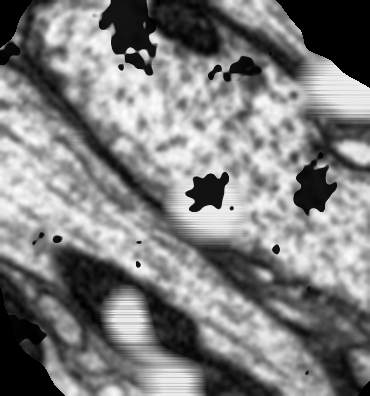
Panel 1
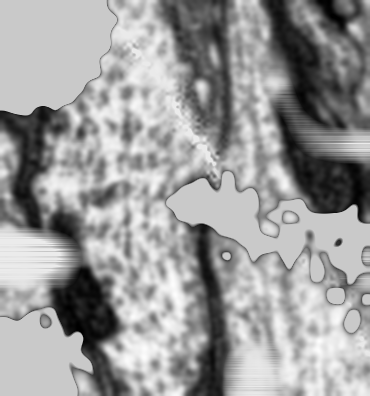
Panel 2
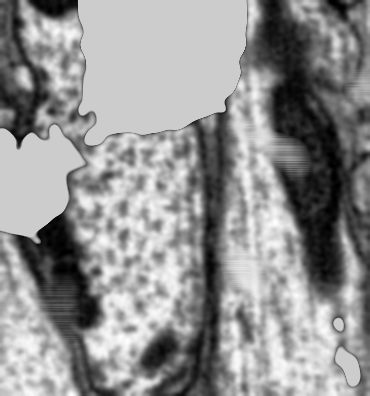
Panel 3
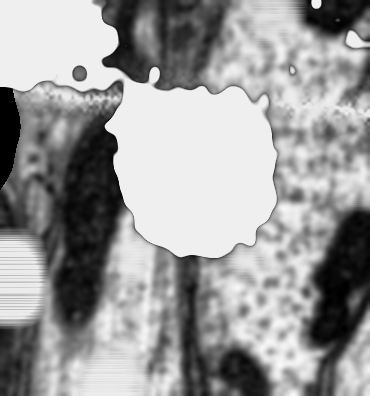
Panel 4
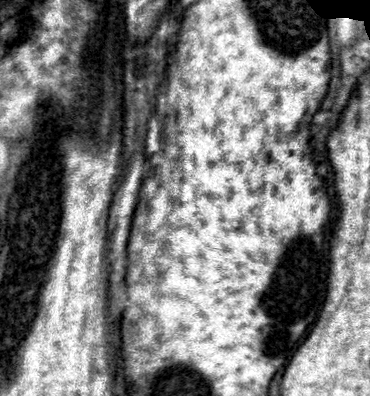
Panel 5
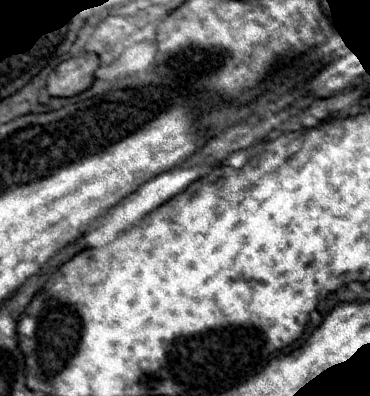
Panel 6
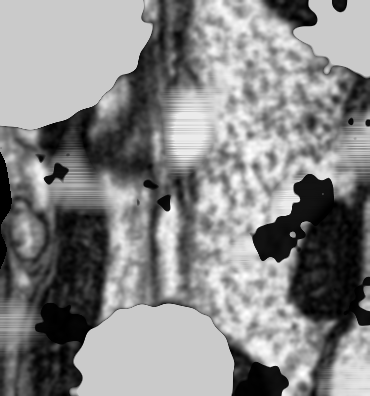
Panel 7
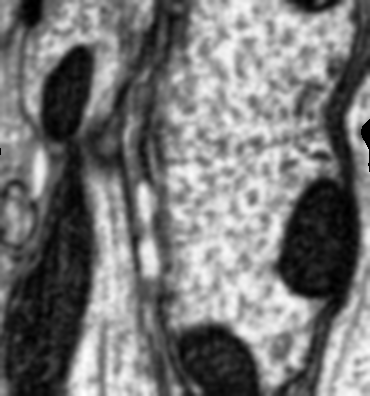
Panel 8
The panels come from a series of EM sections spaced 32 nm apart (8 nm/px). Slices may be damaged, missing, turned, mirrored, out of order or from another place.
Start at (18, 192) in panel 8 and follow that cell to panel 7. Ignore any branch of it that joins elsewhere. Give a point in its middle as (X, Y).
(28, 227)

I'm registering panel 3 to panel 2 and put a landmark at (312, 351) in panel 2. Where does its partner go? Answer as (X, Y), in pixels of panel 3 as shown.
(303, 353)

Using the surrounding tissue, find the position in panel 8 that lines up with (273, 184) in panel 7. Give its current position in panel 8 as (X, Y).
(259, 170)

